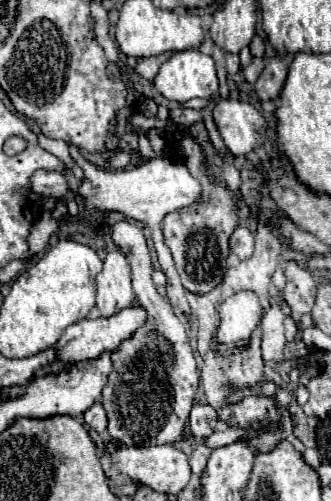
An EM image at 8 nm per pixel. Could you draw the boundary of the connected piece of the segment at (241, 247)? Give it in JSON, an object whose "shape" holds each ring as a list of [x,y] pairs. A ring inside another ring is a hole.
{"shape":[[[238,227],[230,237],[230,251],[238,259],[248,259],[254,253],[254,235],[246,227]]]}

